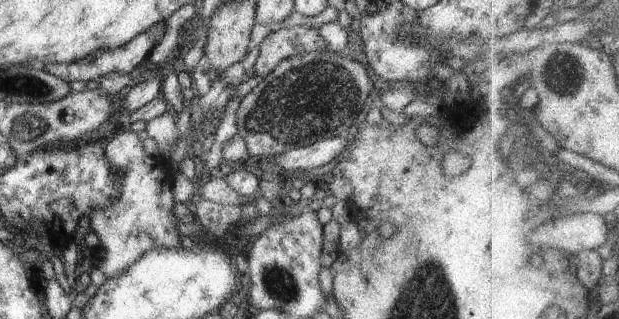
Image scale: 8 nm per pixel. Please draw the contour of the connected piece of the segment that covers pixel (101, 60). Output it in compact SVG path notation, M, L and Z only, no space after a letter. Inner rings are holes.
M165 21L150 27L145 33L140 33L136 38L129 40L123 47L110 49L107 51L96 51L92 56L79 60L74 64L55 64L48 66L46 70L53 75L59 76L66 82L88 82L89 80L98 81L101 76L108 73L130 73L134 68L140 65L140 62L148 60L151 50L157 44L165 33Z

